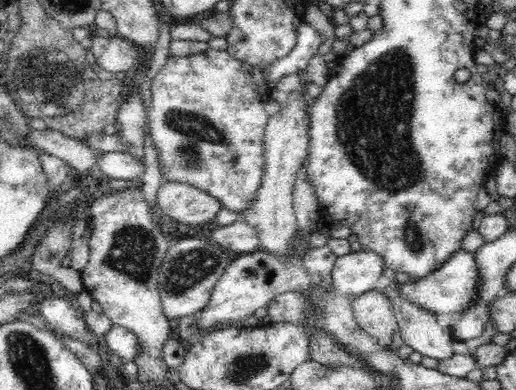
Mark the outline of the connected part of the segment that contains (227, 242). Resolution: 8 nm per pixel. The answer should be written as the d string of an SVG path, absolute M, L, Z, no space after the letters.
M235 220L231 224L211 230L209 243L235 255L260 250L257 231L243 220Z

